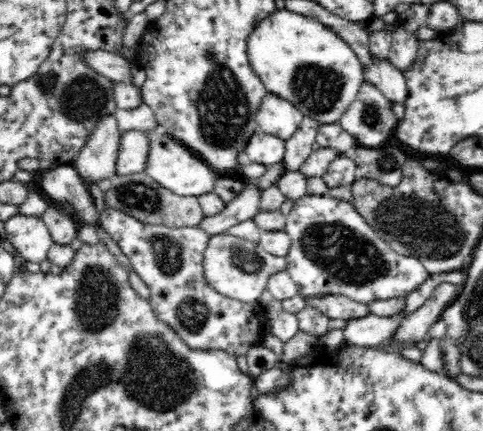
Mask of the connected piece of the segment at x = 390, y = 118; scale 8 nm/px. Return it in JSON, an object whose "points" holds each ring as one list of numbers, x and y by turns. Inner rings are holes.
{"points":[[365,81,360,86,360,92,358,92,356,100,352,102,352,106,340,118,339,124,349,134,350,138,352,136,355,138,359,146,376,148,394,134,399,122,396,114,394,114,393,102,388,100,376,86]]}

